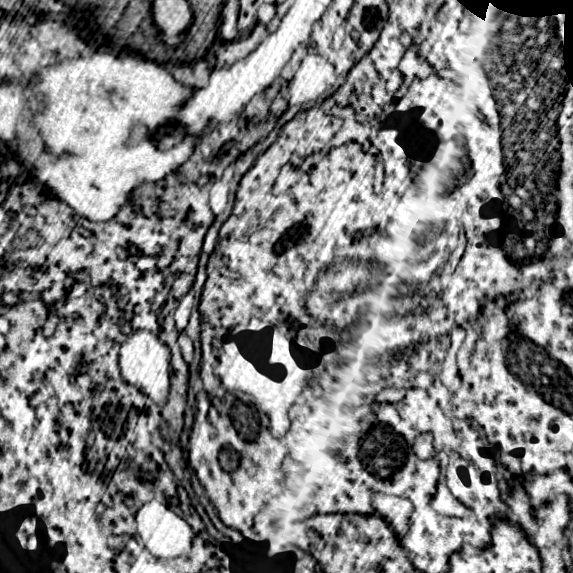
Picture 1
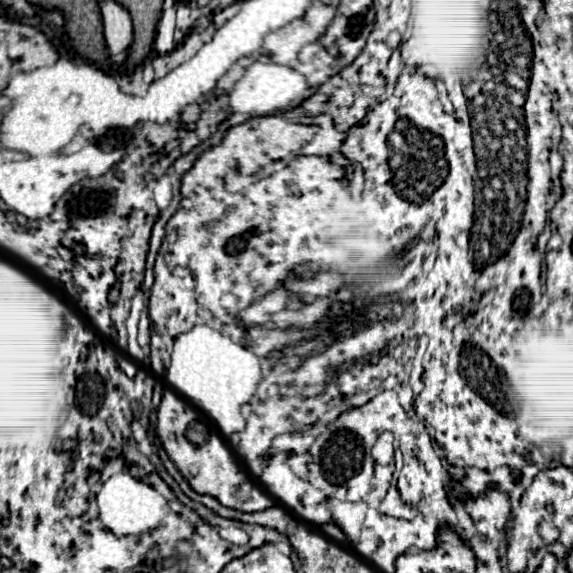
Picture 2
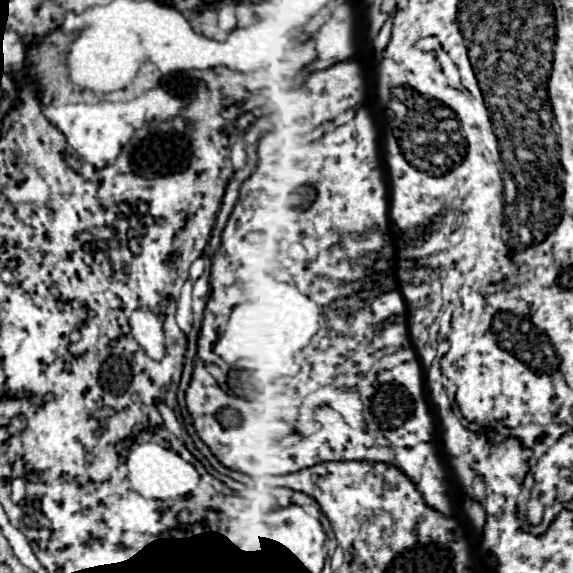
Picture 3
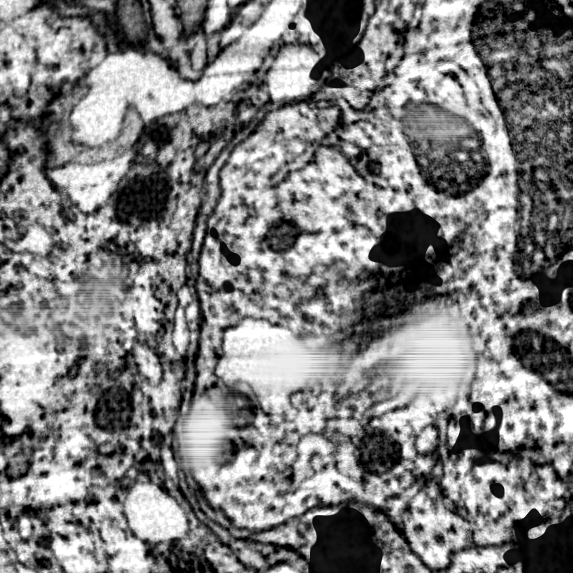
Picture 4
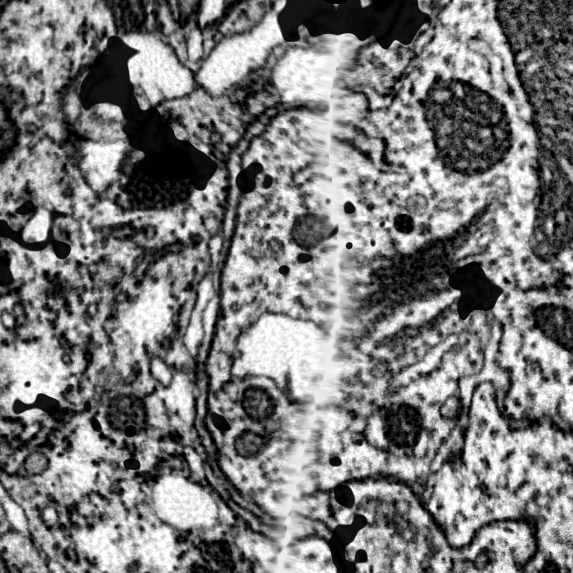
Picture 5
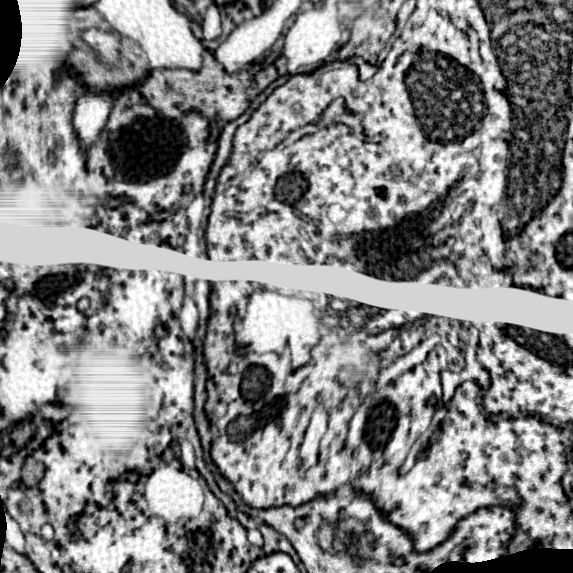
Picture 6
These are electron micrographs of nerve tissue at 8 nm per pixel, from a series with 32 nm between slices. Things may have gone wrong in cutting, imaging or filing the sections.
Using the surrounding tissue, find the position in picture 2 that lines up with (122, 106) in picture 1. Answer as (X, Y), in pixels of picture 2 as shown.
(72, 113)

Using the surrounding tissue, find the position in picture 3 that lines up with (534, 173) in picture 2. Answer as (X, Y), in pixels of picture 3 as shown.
(567, 162)

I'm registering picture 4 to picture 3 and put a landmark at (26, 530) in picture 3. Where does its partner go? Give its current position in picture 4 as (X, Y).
(38, 567)

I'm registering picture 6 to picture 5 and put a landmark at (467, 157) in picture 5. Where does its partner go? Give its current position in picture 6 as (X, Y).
(443, 128)

